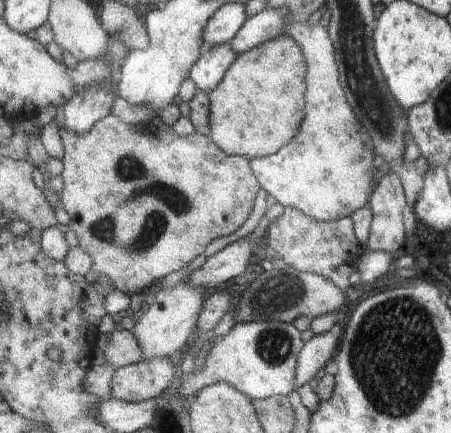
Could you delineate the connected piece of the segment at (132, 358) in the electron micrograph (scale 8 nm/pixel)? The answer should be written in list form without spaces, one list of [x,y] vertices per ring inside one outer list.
[[[118,328],[104,351],[107,362],[117,369],[136,365],[144,360],[142,346],[133,330]]]

